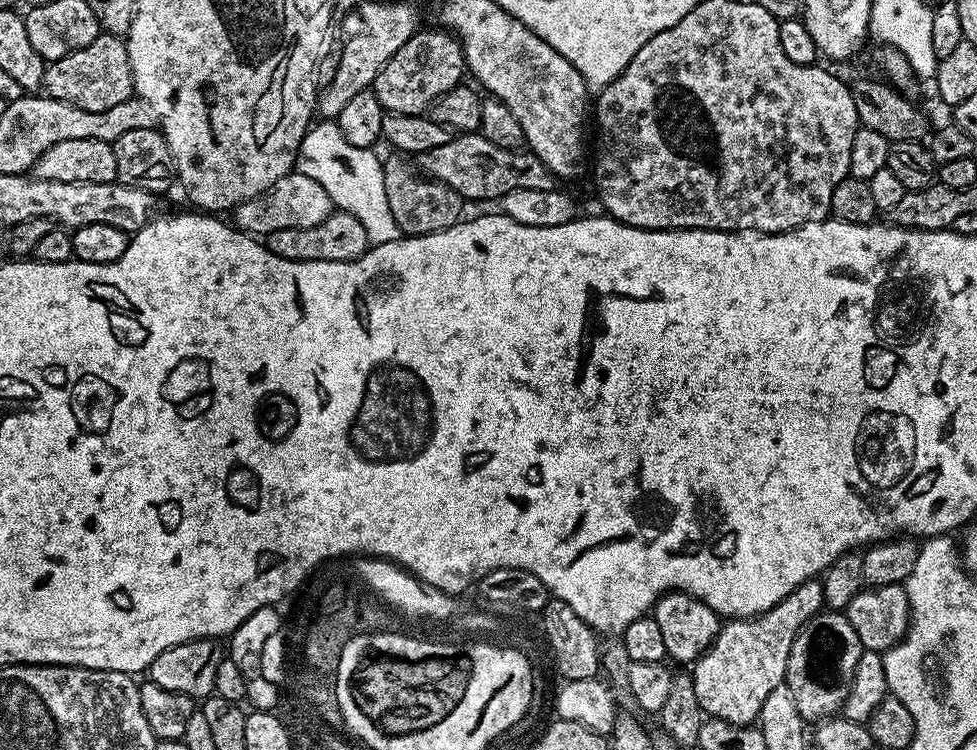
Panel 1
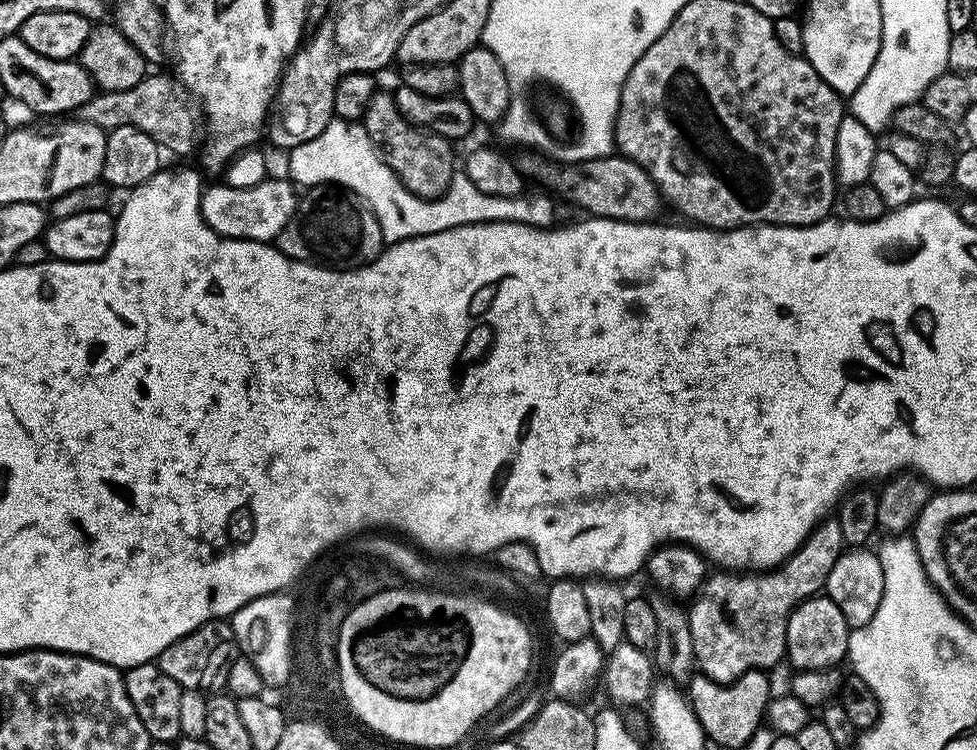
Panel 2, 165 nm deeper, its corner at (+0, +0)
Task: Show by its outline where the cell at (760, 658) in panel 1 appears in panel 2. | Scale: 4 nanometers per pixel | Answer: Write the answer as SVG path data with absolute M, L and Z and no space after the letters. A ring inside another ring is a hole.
M795 563L783 565L779 574L741 574L736 570L716 570L700 587L698 595L687 609L690 634L694 638L694 654L699 671L719 684L729 684L742 674L757 670L772 670L779 660L785 659L788 616L802 600L813 595L808 576L800 572L796 576Z

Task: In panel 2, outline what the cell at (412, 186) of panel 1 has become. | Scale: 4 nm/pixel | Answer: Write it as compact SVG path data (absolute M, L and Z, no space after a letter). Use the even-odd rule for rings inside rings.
M380 90L370 98L370 106L362 123L370 134L370 142L374 142L376 151L386 162L386 166L390 166L404 192L418 194L418 198L423 200L436 200L443 196L458 172L455 162L452 161L453 141L433 132L425 132L422 128L415 128L413 124L406 122L391 91Z

